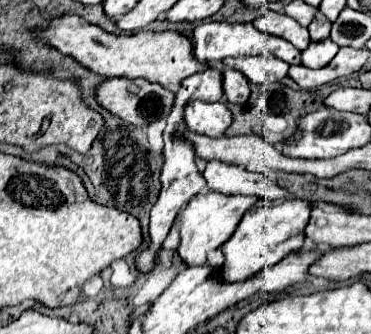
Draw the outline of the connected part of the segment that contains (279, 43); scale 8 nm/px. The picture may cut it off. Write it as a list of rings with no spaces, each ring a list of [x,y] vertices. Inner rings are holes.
[[[269,36],[269,40],[272,43],[273,53],[275,57],[279,59],[293,59],[293,65],[295,63],[301,63],[301,57],[299,57],[299,49],[295,49],[295,45],[291,45],[289,41],[285,41],[283,37]]]

